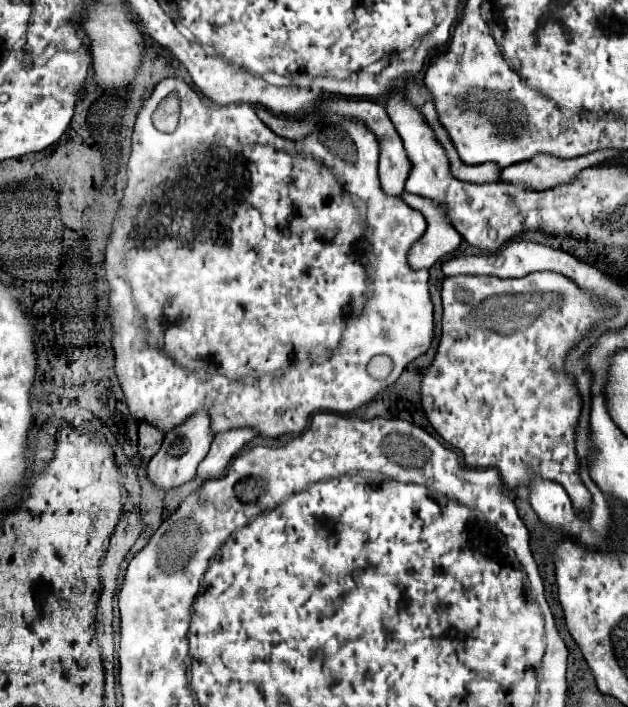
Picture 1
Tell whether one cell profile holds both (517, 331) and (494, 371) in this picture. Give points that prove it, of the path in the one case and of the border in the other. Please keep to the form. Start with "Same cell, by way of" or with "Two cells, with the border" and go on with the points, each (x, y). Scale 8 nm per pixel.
Same cell, by way of (505, 345)

